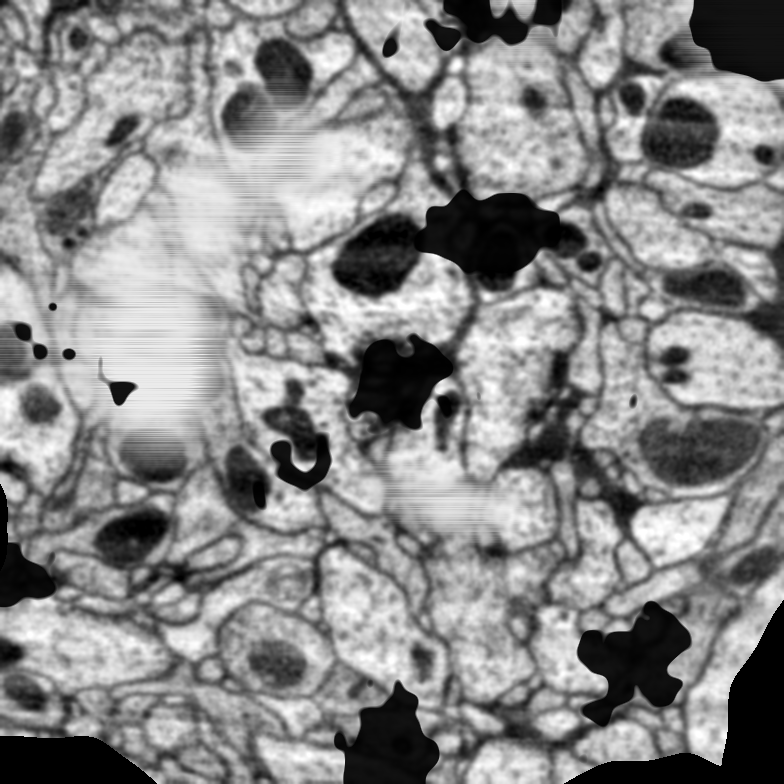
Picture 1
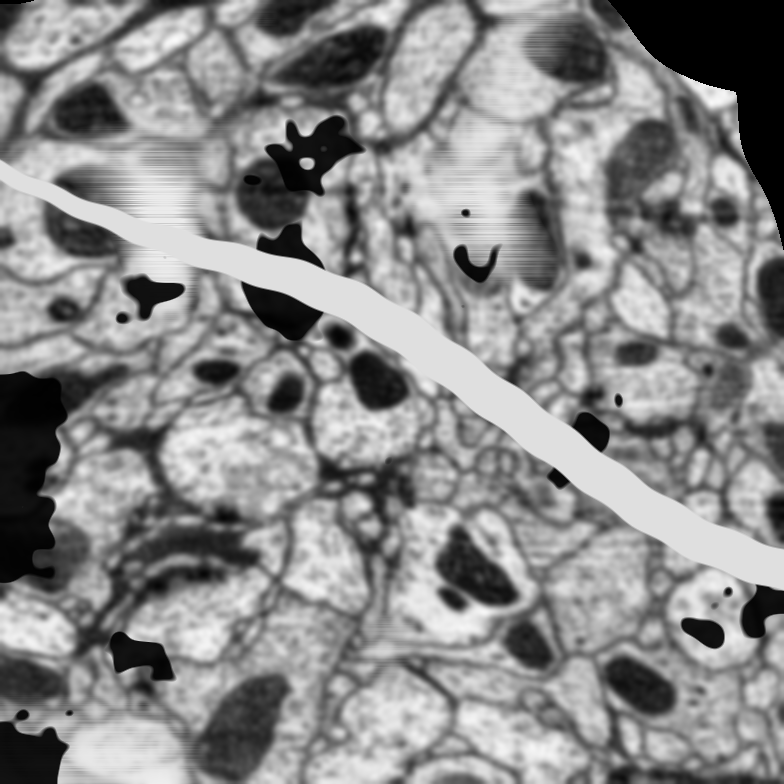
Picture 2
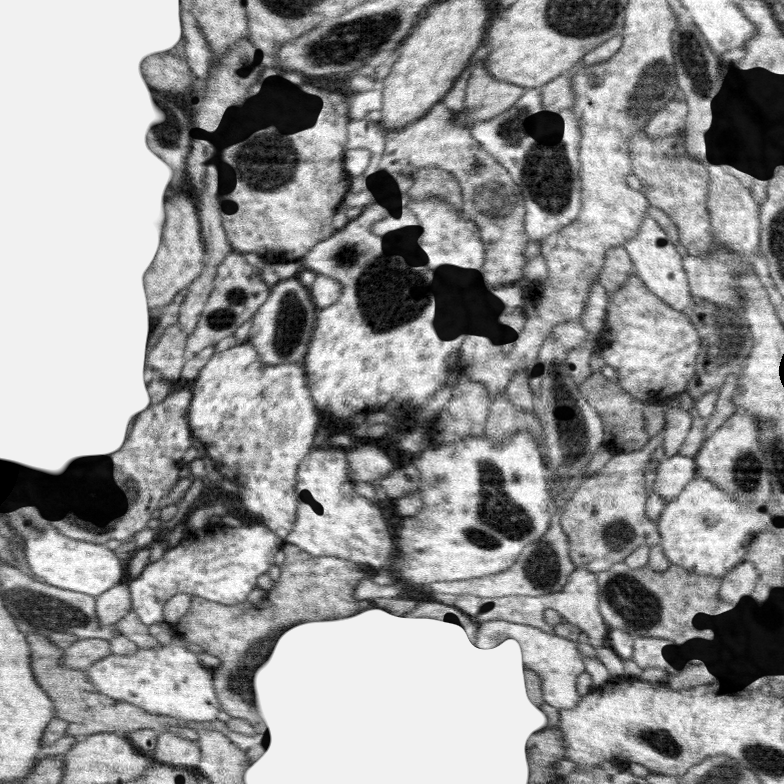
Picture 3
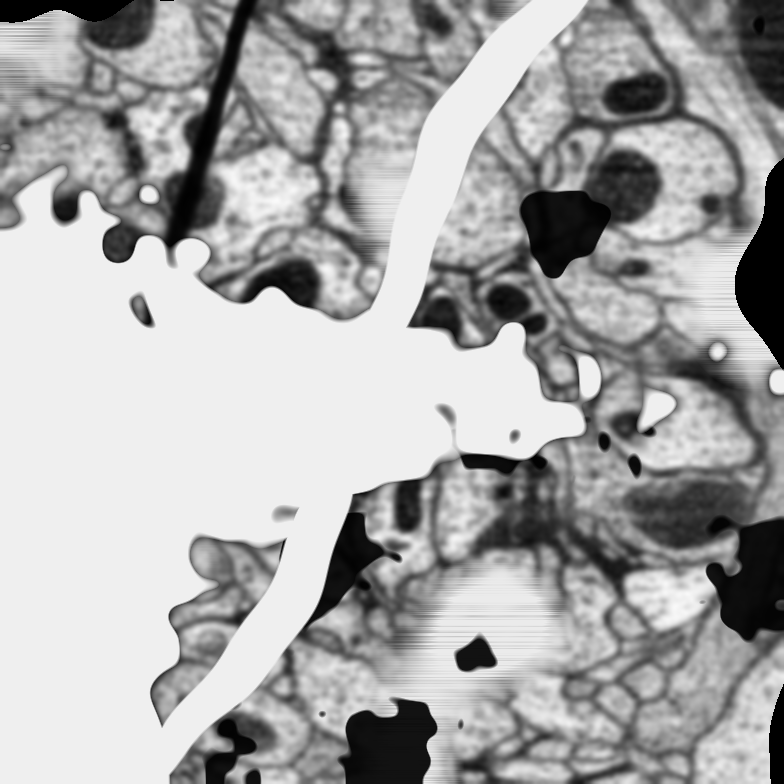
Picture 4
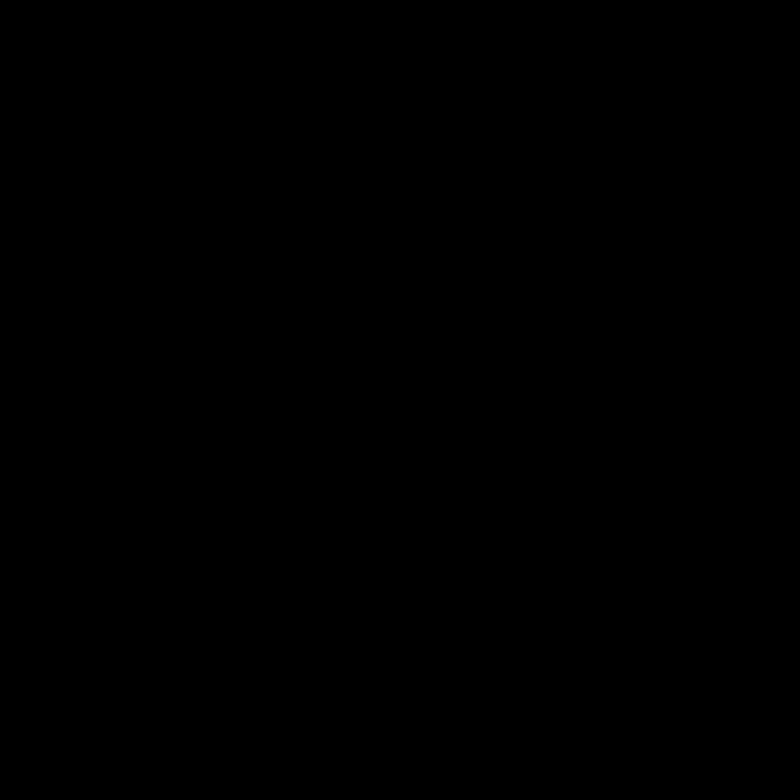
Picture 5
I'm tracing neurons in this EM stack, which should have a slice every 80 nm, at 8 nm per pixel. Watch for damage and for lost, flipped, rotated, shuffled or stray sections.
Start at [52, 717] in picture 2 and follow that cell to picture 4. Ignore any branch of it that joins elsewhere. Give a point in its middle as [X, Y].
[647, 681]

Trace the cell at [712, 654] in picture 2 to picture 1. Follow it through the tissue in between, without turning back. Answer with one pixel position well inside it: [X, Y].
[30, 428]

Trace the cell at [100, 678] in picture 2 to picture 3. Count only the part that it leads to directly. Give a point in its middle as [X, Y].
[132, 628]

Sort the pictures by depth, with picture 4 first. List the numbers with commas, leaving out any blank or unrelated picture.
4, 1, 3, 2

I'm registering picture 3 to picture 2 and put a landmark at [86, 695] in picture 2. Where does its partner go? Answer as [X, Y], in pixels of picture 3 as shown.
[108, 626]

